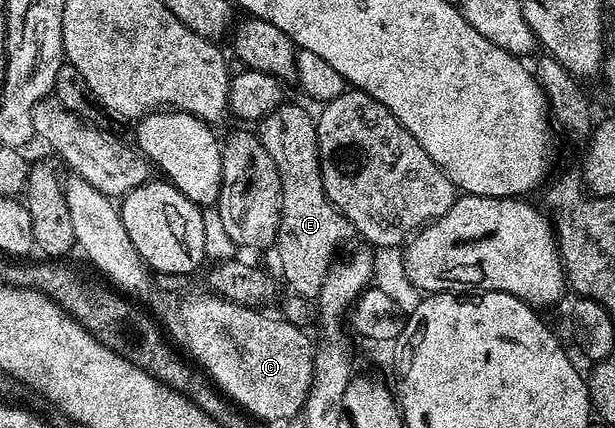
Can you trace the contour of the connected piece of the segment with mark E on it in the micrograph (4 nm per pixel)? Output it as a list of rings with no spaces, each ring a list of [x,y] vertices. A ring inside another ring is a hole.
[[[284,103],[269,111],[263,120],[258,122],[257,132],[265,151],[277,166],[277,175],[281,175],[281,215],[279,216],[279,230],[275,236],[273,253],[279,256],[279,269],[287,280],[287,285],[292,294],[308,299],[318,298],[321,287],[327,278],[333,262],[336,260],[339,248],[347,241],[347,236],[352,236],[351,225],[340,215],[337,207],[329,203],[325,195],[325,187],[321,183],[321,169],[319,167],[319,152],[317,151],[317,131],[315,130],[316,118],[311,117],[299,105]]]

